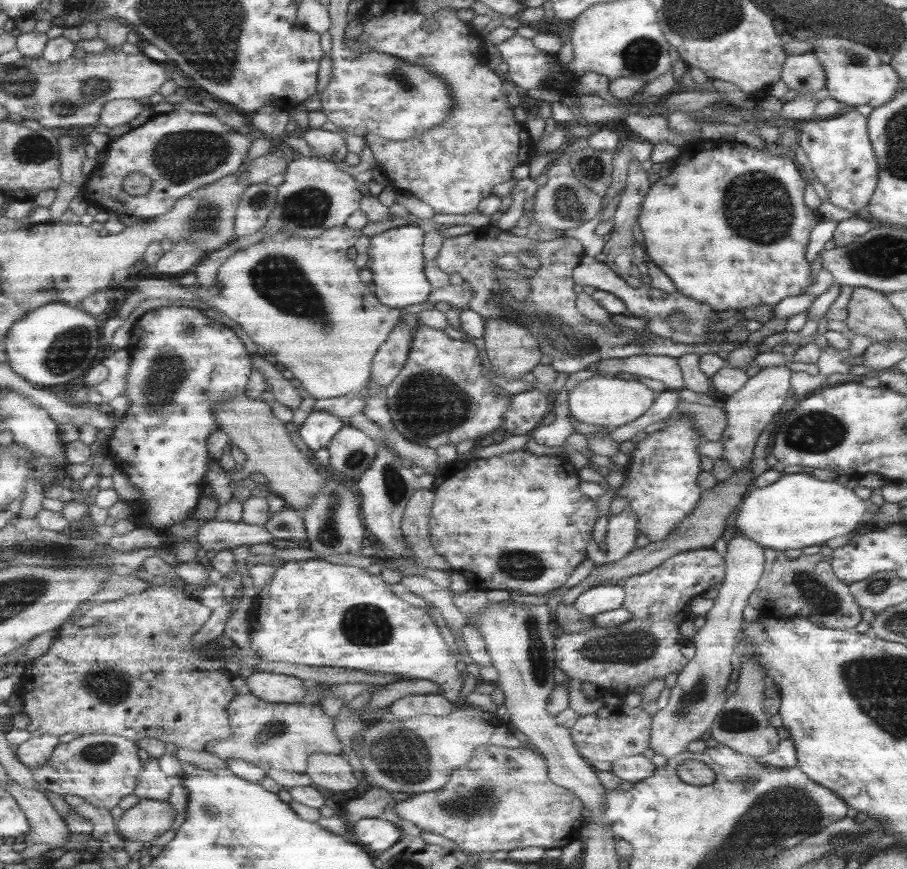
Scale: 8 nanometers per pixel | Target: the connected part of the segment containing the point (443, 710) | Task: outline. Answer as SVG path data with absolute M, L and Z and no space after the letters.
M426 693L398 699L390 706L390 709L397 716L397 720L406 720L423 714L448 716L452 714L454 707L452 700L442 693Z

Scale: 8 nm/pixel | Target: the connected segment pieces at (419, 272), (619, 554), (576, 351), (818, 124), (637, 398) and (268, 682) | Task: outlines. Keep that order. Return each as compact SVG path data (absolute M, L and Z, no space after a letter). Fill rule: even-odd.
M402 225L371 237L369 256L375 274L374 289L384 304L394 309L403 309L412 304L422 304L435 289L427 273L424 259L426 232L419 225Z
M622 512L617 516L610 516L608 532L606 532L606 564L624 559L633 552L636 539L639 537L638 521L632 513Z
M488 224L471 233L446 239L437 263L448 274L459 272L465 278L465 282L473 288L475 293L470 302L472 310L480 314L484 320L504 319L510 323L516 321L518 325L534 333L544 360L556 372L571 375L588 369L601 360L645 354L643 348L635 342L637 330L606 330L598 324L591 323L576 308L577 294L571 276L584 254L580 241L562 233L552 234L549 240L535 241ZM520 252L528 252L540 260L540 268L528 278L531 291L524 300L513 297L501 287L497 278L498 267L493 263L496 258L506 254L518 255Z
M857 111L825 119L806 121L798 129L798 154L808 163L816 180L828 191L828 201L838 208L861 215L878 185L878 161L869 139L866 116Z
M596 374L588 380L579 382L571 390L567 401L573 421L605 426L606 430L610 431L640 418L652 406L659 393L641 383L637 378L625 380Z
M255 672L246 680L247 691L272 703L300 704L306 698L306 682L288 673Z

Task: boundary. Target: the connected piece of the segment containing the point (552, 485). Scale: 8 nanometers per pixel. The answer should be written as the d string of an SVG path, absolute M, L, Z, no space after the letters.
M525 448L487 459L471 458L446 464L434 488L437 499L431 532L436 551L448 559L454 571L466 577L471 590L506 590L543 596L562 587L586 559L586 546L601 516L596 500L586 498L580 491L578 471L565 456L538 456Z

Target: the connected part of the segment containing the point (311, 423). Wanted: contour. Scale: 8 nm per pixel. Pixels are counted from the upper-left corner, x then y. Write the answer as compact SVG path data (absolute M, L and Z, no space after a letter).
M314 410L301 426L300 433L305 444L315 452L328 449L345 425L346 420L339 416Z

